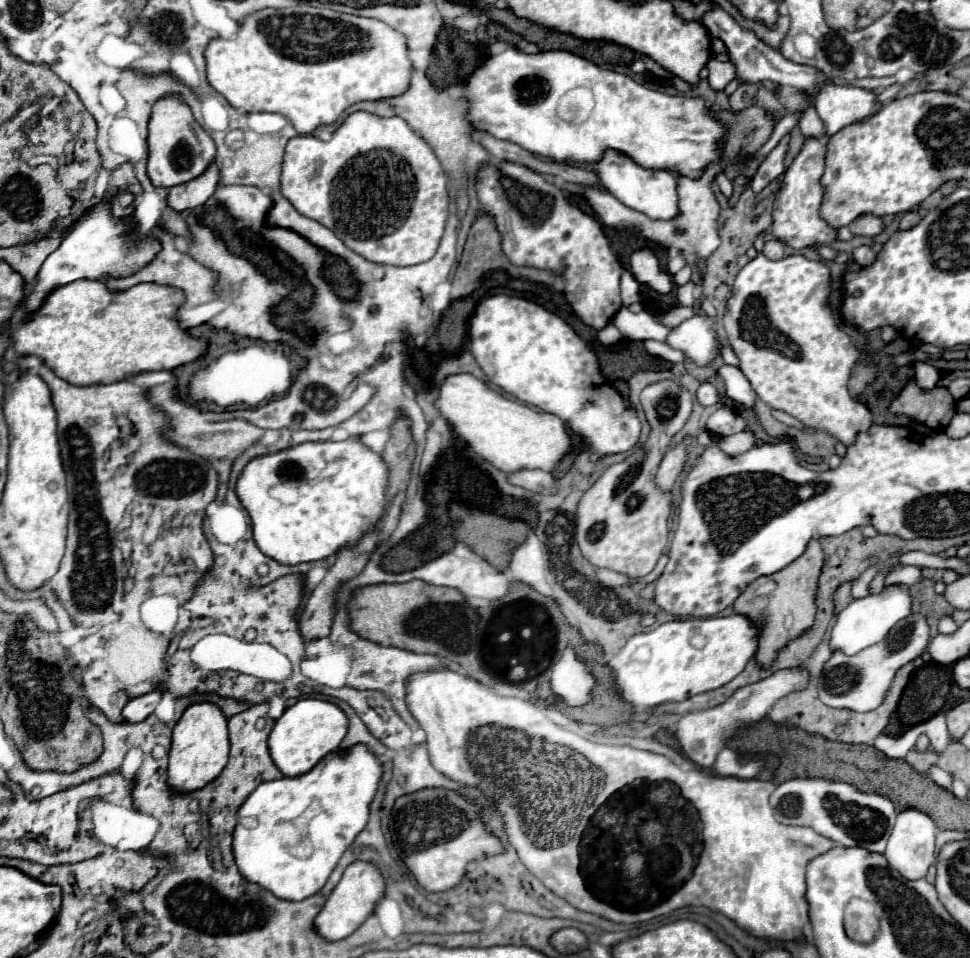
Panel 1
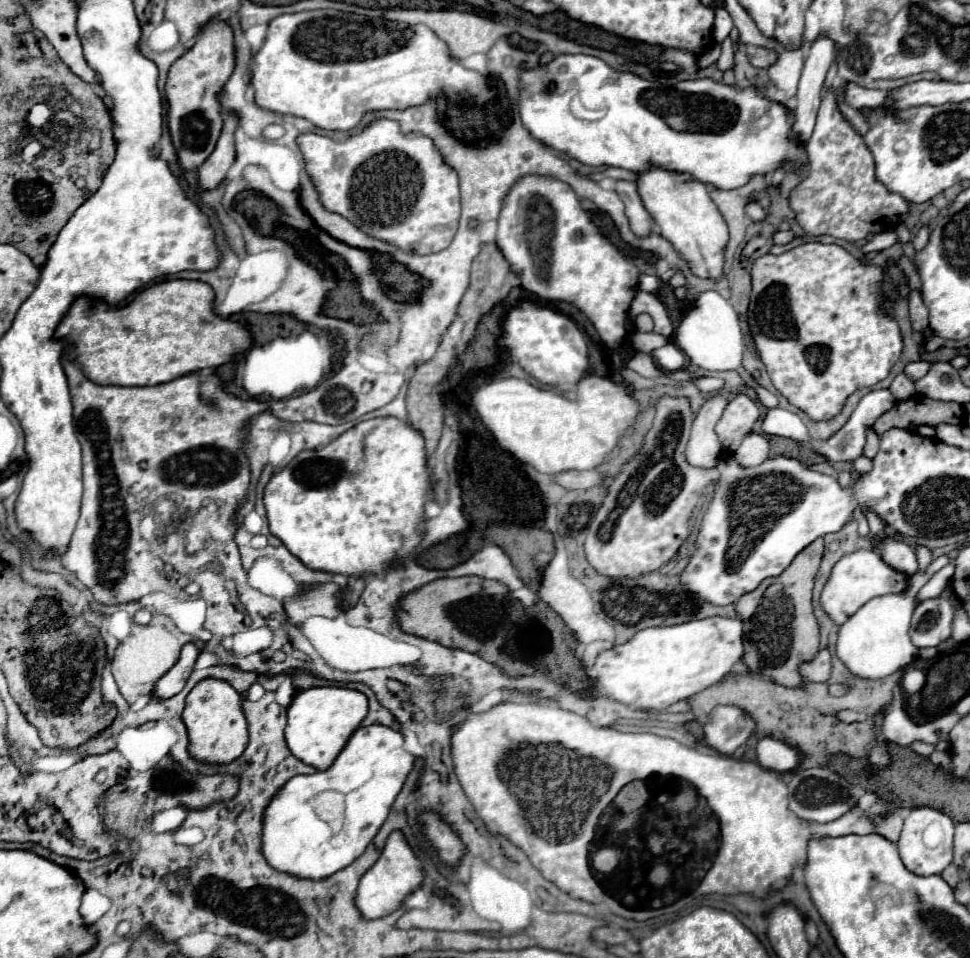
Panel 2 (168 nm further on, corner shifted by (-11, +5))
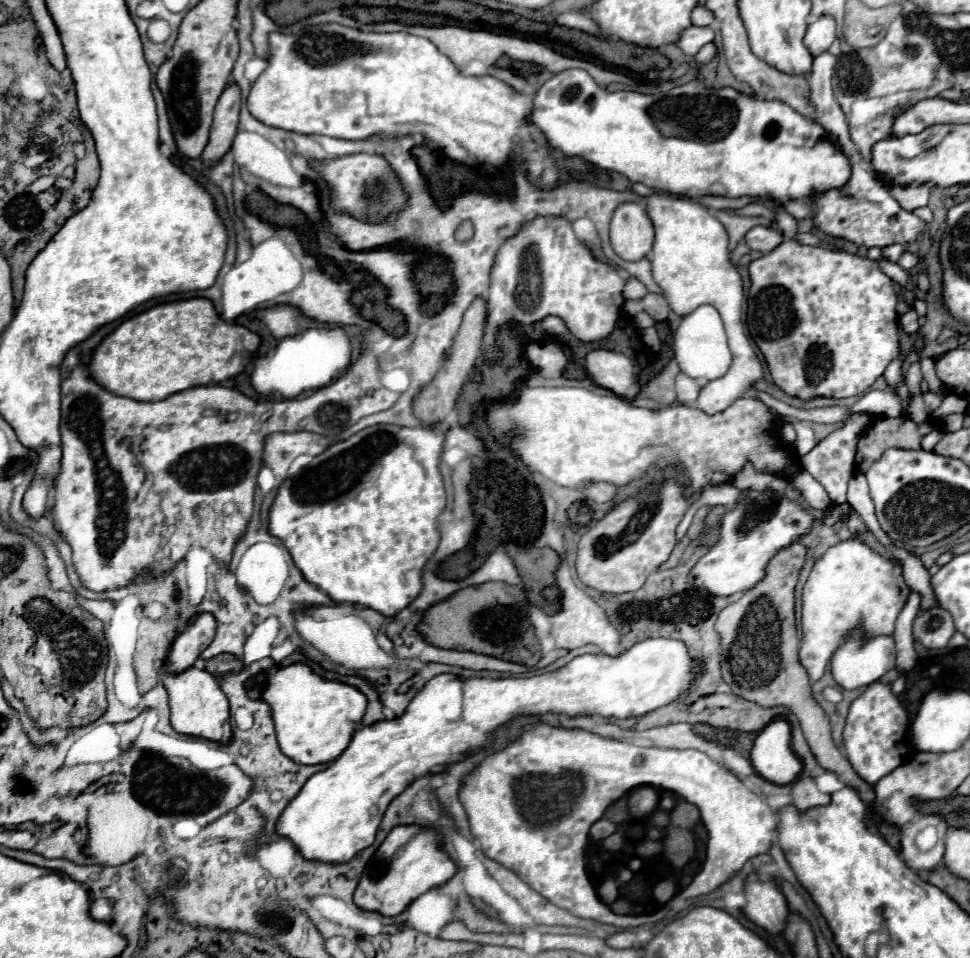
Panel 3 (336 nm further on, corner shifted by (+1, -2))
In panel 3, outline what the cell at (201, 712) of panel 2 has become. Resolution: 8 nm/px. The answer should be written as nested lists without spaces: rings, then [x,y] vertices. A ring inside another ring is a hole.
[[[192,665],[180,673],[164,671],[162,683],[164,683],[168,697],[170,697],[170,713],[172,713],[170,721],[178,733],[204,737],[204,739],[212,739],[218,743],[228,743],[228,739],[232,737],[228,699],[222,693],[220,683],[212,673]]]

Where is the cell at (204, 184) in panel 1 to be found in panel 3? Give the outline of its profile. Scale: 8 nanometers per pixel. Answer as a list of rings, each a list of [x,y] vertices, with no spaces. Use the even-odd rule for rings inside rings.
[[[228,83],[214,111],[210,141],[200,157],[204,163],[220,161],[230,151],[234,135],[238,131],[238,113],[240,113],[240,87],[236,83]]]

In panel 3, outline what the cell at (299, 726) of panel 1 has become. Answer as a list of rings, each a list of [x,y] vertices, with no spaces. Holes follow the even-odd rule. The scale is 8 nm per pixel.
[[[292,663],[250,677],[246,689],[254,687],[260,687],[260,701],[270,705],[280,749],[286,757],[302,765],[334,761],[348,747],[368,705],[360,689],[340,681],[328,681],[316,675],[306,663]]]

